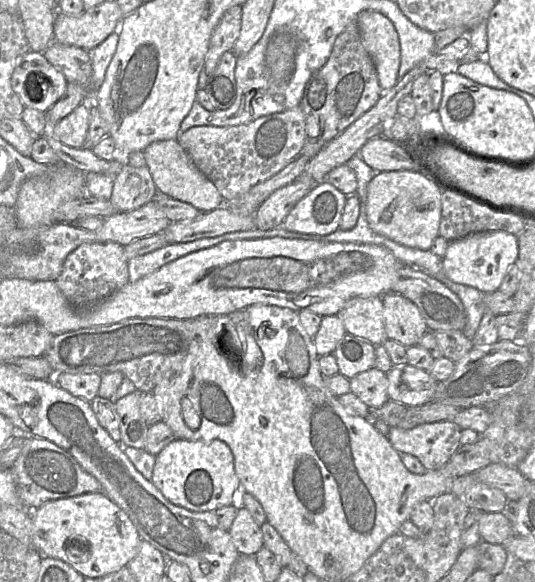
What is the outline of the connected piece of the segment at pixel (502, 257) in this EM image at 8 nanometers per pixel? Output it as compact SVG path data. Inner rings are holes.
M504 231L470 234L449 242L442 257L446 277L459 284L471 286L483 293L491 293L499 286L511 265L518 259L518 236Z

